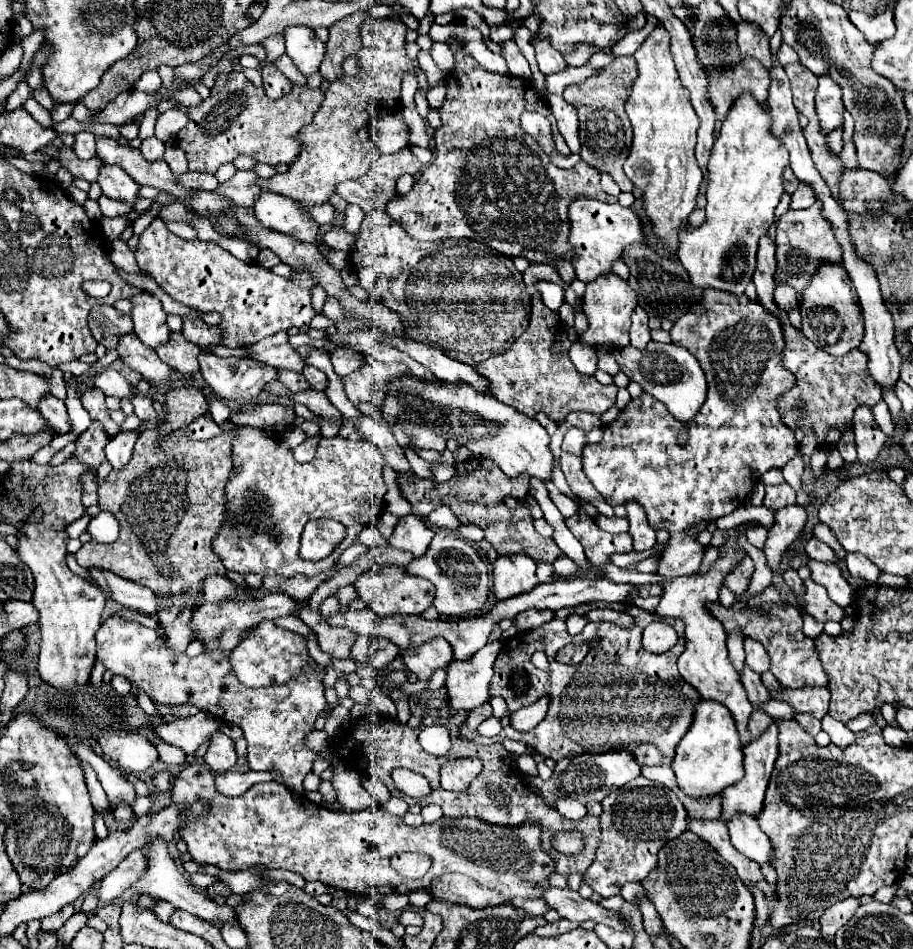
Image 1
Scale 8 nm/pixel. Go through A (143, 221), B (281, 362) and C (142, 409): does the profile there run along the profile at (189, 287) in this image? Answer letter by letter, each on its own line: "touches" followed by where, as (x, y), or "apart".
A: touches (149, 224)
B: touches (267, 336)
C: apart

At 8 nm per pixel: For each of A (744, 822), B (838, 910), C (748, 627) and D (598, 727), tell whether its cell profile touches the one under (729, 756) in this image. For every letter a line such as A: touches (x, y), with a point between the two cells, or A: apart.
A: apart
B: apart
C: apart
D: touches (685, 733)

